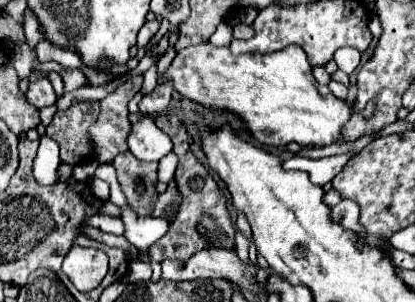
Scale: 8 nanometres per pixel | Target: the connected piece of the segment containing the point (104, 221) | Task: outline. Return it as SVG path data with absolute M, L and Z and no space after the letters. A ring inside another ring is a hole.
M95 215L95 217L91 217L89 225L101 229L103 233L113 233L113 235L123 235L123 233L125 233L125 223L123 223L119 217Z

